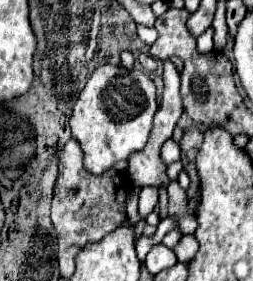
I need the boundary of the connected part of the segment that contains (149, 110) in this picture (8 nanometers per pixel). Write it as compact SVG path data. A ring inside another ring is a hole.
M112 64L98 66L94 70L94 74L90 76L90 80L86 82L84 90L80 92L80 96L74 104L72 118L70 118L72 138L78 140L78 144L82 146L86 170L92 174L104 174L118 162L126 162L132 152L142 150L142 146L146 146L146 142L150 138L152 118L154 118L156 110L158 110L156 84L142 70L126 70L124 66L112 66Z

